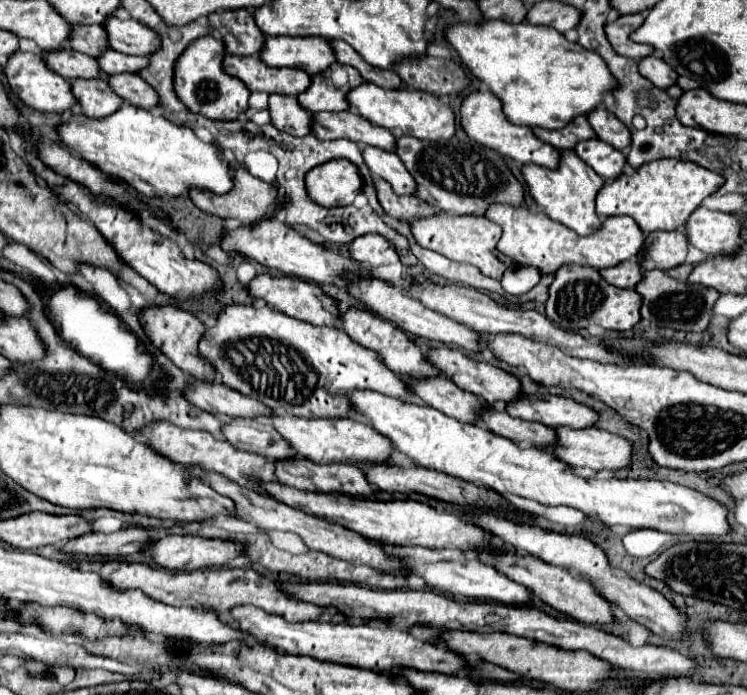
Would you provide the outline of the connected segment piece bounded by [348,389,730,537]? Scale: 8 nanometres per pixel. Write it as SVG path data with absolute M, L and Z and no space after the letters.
M376 391L350 393L350 407L366 419L374 431L388 437L390 443L422 467L448 473L466 481L482 481L488 489L500 495L512 493L524 499L534 499L542 505L568 505L598 515L608 525L626 529L656 529L664 533L680 533L690 537L726 535L726 507L718 501L670 481L652 479L584 479L568 473L568 465L538 447L524 447L506 437L494 435L488 429L472 423L460 423L446 417L434 407L402 401Z

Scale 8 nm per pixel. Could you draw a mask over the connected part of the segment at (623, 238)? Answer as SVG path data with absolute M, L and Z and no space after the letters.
M494 203L486 211L486 217L502 227L502 239L498 251L512 257L518 265L536 267L540 273L554 273L562 265L588 265L594 269L614 267L622 261L634 259L644 249L644 231L632 217L610 217L604 221L604 227L588 237L580 237L566 225L560 225L546 217L544 213L534 213L526 207L512 209L510 205Z

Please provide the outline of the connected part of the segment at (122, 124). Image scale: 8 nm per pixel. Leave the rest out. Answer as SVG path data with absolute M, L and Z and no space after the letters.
M128 103L102 121L72 117L60 125L58 133L64 145L78 151L90 165L146 197L184 197L192 189L224 195L234 187L232 167L220 159L220 147L216 143L204 143L190 127L174 125L162 115Z

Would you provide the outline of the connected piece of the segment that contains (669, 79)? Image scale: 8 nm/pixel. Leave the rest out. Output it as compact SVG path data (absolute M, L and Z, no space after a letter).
M650 55L650 57L642 59L638 69L640 69L640 73L644 77L648 77L662 91L666 91L668 87L676 85L678 73L674 73L674 69L664 59L660 59L658 55Z

